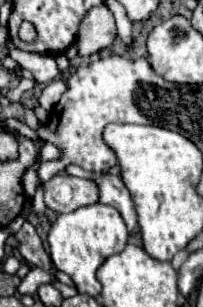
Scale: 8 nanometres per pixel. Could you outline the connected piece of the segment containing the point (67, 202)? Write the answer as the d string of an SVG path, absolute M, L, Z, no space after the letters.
M52 176L44 182L44 204L56 214L72 212L80 206L90 206L98 202L100 188L94 180L74 178L74 176Z

